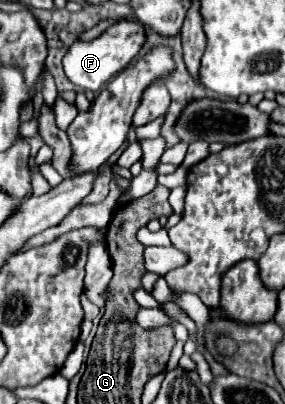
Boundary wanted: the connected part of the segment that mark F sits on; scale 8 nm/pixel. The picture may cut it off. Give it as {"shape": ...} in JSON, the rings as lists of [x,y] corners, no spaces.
{"shape":[[[134,20],[116,22],[114,26],[110,26],[108,30],[104,30],[98,38],[94,38],[90,42],[78,40],[76,44],[72,44],[62,60],[64,72],[82,90],[98,92],[102,88],[102,84],[108,82],[110,76],[114,76],[116,72],[130,66],[130,62],[138,56],[144,42],[146,42],[146,30],[140,22],[134,22]]]}

